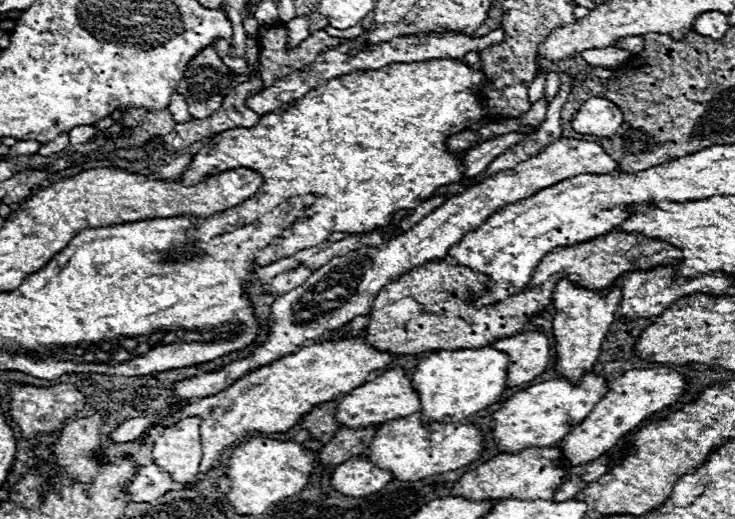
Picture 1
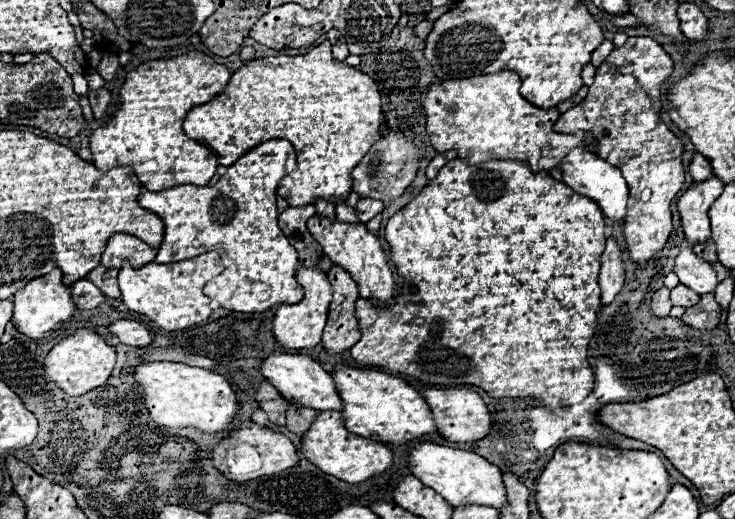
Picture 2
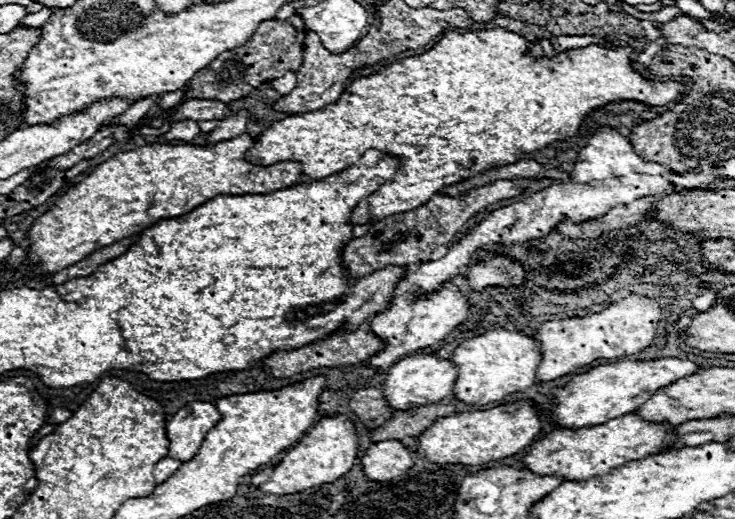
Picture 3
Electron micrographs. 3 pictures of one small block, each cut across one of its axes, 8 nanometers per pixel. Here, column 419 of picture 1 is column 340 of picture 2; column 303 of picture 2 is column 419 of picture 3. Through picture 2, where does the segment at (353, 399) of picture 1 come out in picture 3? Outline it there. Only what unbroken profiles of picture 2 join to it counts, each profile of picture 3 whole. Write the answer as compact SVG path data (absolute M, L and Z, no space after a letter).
M416 354L410 358L402 358L388 370L382 392L388 398L390 406L394 406L396 410L410 410L410 408L438 402L454 394L456 380L458 380L458 366L452 360L438 358L436 354Z

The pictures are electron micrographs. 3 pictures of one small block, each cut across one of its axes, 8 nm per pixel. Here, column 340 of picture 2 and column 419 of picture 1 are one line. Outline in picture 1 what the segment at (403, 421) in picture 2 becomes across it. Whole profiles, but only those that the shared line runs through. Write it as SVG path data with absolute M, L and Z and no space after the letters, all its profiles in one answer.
M492 346L438 350L422 358L410 376L416 394L420 400L424 400L424 408L420 408L422 422L460 422L498 402L496 398L500 398L500 394L506 390L506 370L508 356Z

